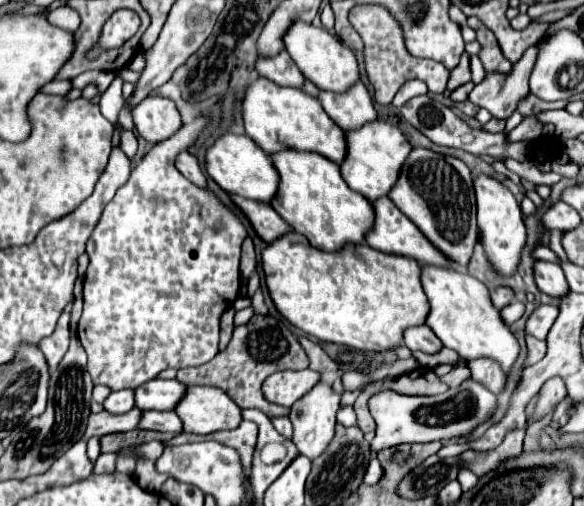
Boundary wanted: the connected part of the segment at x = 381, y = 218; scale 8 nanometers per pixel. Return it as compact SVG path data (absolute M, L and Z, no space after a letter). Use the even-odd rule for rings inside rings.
M379 197L377 201L371 201L371 205L375 211L375 221L373 227L365 233L365 243L369 247L415 259L421 265L451 265L451 261L443 261L439 257L439 251L435 251L435 247L423 237L423 233L419 233L419 229L415 229L415 225L411 225L411 221L395 207L395 203L389 197Z

